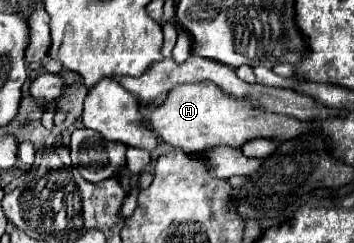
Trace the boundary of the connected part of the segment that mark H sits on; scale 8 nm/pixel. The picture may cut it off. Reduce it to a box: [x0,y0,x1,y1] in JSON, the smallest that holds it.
[149,82,311,154]

